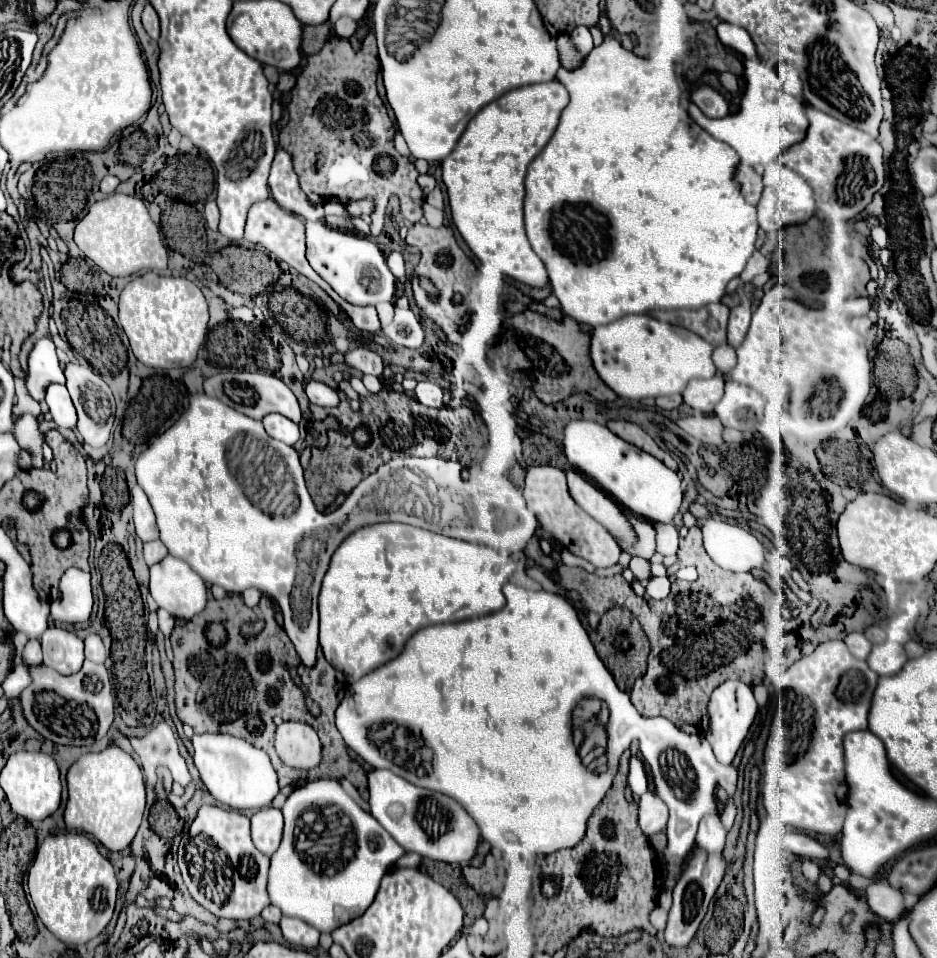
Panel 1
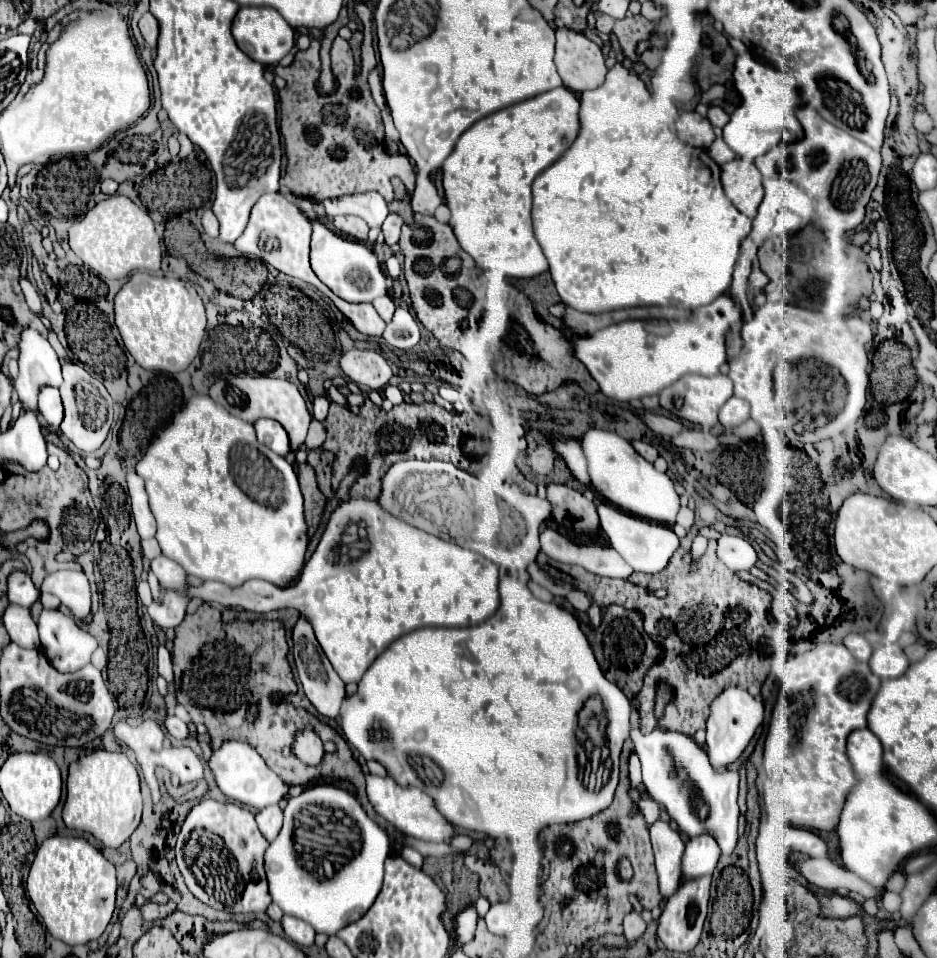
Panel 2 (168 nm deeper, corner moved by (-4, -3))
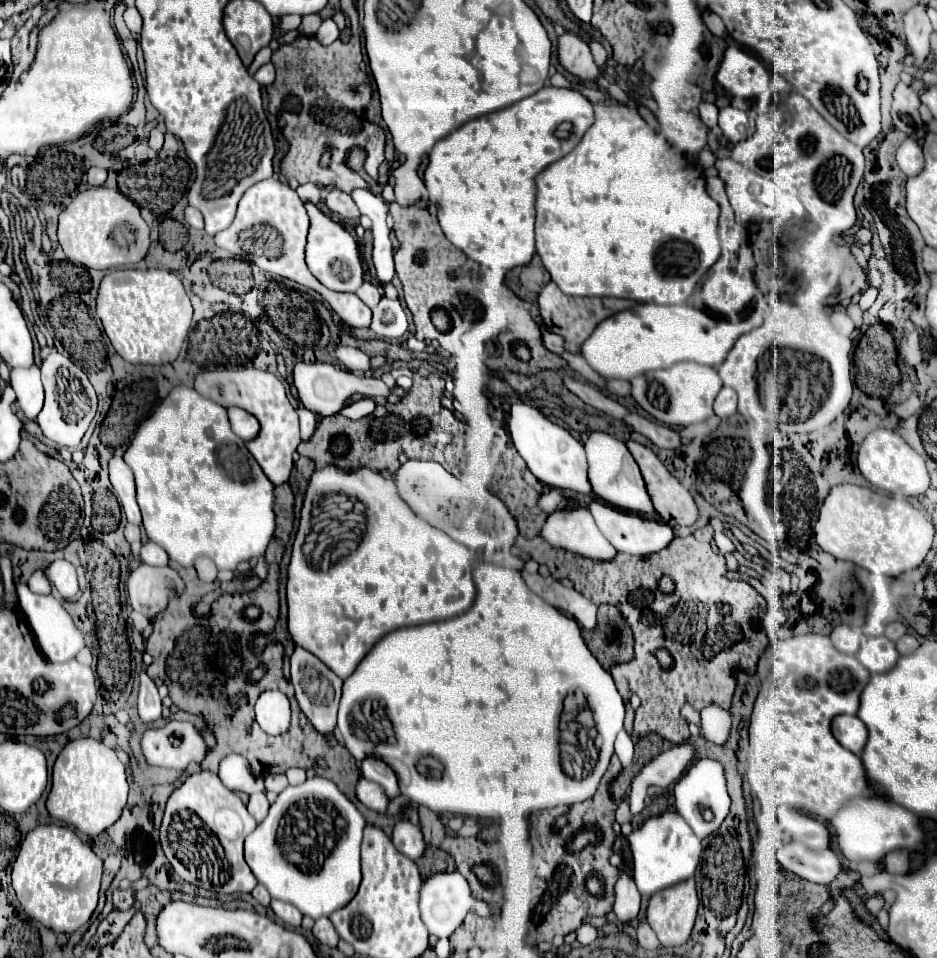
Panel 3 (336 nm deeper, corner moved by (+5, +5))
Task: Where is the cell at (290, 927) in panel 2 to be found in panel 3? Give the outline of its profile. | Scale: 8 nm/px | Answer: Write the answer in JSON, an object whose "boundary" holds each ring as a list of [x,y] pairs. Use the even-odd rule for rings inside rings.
{"boundary":[[[271,900],[271,910],[287,926],[293,926],[293,928],[301,926],[301,912],[295,906],[291,906],[287,902],[281,902],[281,900]]]}

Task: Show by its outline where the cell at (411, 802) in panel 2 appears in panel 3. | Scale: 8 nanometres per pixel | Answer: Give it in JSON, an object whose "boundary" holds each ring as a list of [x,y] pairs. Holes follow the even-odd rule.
{"boundary":[[[361,778],[357,784],[357,798],[371,810],[377,812],[387,812],[391,798],[385,794],[385,790],[381,790],[381,786],[377,786],[375,782]]]}

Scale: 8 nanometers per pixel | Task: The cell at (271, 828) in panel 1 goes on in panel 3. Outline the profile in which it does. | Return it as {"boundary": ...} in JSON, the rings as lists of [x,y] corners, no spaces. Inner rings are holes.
{"boundary":[[[261,792],[261,794],[253,794],[249,798],[249,804],[247,804],[247,810],[249,814],[257,820],[257,822],[263,822],[265,820],[265,814],[269,812],[269,800],[267,796]]]}

